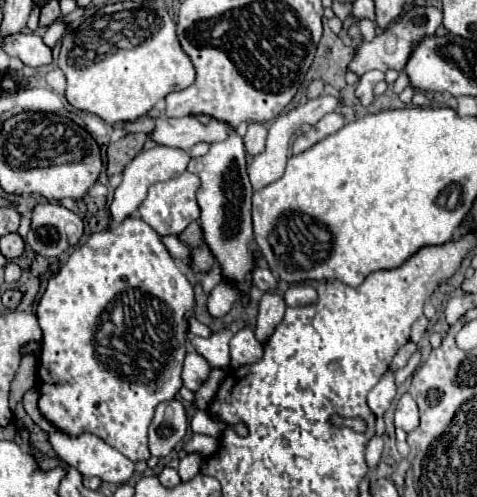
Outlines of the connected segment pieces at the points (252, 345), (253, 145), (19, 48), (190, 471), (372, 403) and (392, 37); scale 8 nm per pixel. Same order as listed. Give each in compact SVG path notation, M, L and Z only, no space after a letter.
M245 328L239 330L231 342L231 368L239 368L243 364L253 364L257 360L261 360L263 356L263 344L259 344L253 336L253 330Z
M251 122L249 128L247 128L247 134L245 134L245 148L251 156L263 152L265 148L265 140L267 140L267 128L263 124L255 124Z
M33 32L13 34L5 42L1 42L1 48L9 56L17 56L25 66L39 68L51 64L51 48L43 42L41 36Z
M189 452L183 456L183 460L179 462L179 476L181 480L191 480L199 470L201 470L201 462L203 462L203 454L199 452Z
M387 370L387 372L383 374L383 378L379 380L379 384L373 386L373 390L371 390L369 396L367 396L367 404L369 404L371 412L373 412L377 418L383 416L385 410L391 406L393 396L395 396L395 390L397 390L397 386L395 386L395 382L393 382L393 372Z
M411 6L411 8L407 8L407 12L403 12L401 20L397 20L387 30L383 30L379 36L375 36L373 42L363 42L355 50L347 70L355 72L357 76L363 76L369 70L383 70L385 72L389 68L401 72L405 68L409 54L411 54L413 42L419 42L425 34L435 34L435 30L439 26L441 26L441 10L439 8L435 8L435 6Z

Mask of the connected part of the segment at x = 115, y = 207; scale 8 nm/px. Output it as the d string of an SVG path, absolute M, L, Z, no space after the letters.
M155 146L151 150L143 150L141 154L137 154L129 162L129 168L125 166L125 170L123 170L123 182L115 188L115 198L113 198L113 204L109 208L111 210L111 218L117 220L117 222L125 220L145 200L145 192L147 192L149 184L155 184L155 182L161 182L161 180L167 180L167 178L177 178L179 174L185 172L189 160L191 158L189 158L189 154L185 150L171 148L171 146Z

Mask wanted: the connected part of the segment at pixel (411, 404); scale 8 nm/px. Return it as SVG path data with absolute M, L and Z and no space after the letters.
M403 394L397 402L397 410L395 410L395 426L403 428L405 432L415 430L419 424L419 410L415 400L409 394Z

